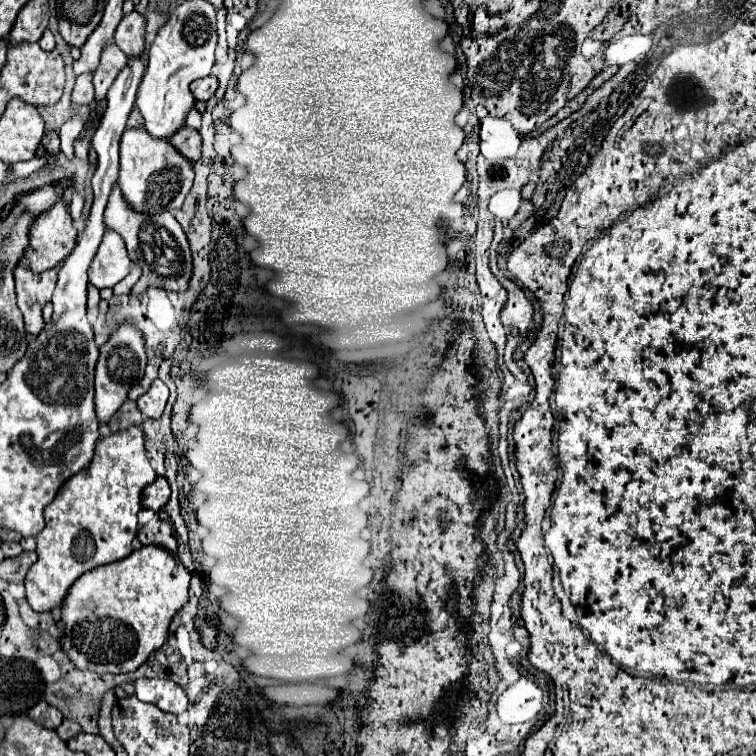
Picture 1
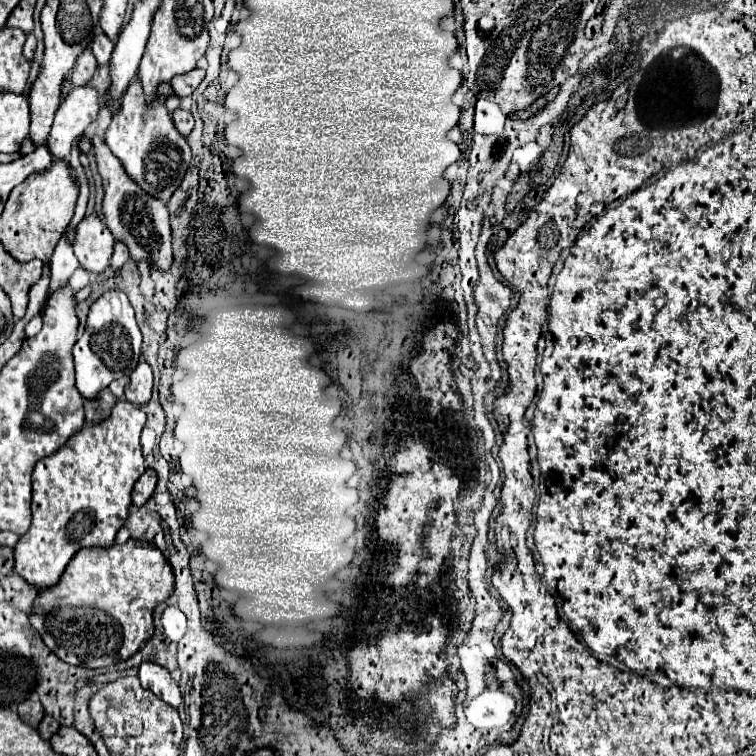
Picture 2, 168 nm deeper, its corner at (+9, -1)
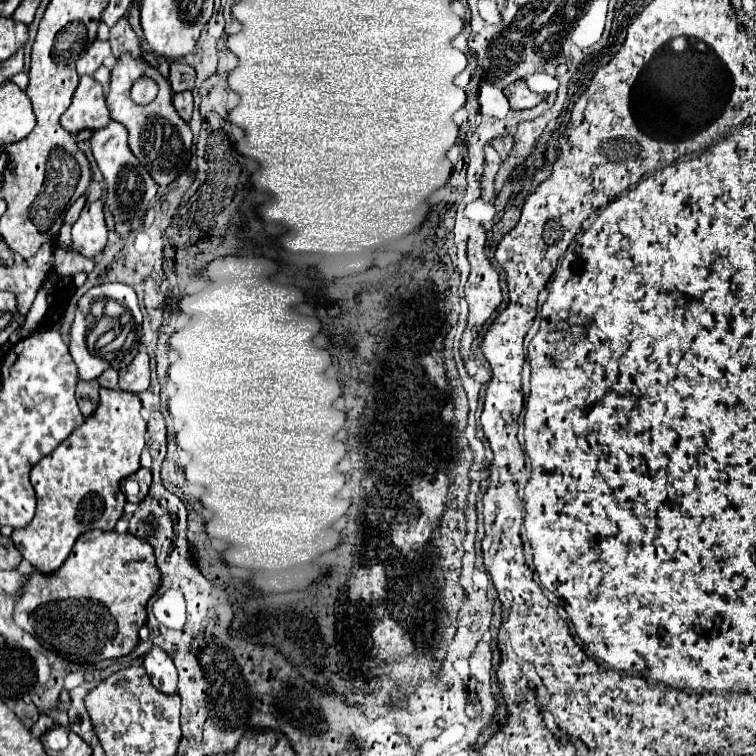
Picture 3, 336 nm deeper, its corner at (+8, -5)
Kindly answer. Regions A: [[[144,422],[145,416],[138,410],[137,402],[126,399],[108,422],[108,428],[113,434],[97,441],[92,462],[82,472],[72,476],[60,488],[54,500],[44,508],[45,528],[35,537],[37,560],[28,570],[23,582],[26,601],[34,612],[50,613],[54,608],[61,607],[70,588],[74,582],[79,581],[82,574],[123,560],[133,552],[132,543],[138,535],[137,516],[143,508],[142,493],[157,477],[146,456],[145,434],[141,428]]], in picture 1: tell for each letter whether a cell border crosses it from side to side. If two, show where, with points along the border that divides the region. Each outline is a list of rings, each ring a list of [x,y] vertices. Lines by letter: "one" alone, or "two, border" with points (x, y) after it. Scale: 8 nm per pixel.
A: two, border (140, 427), (132, 425), (124, 430), (113, 433)

